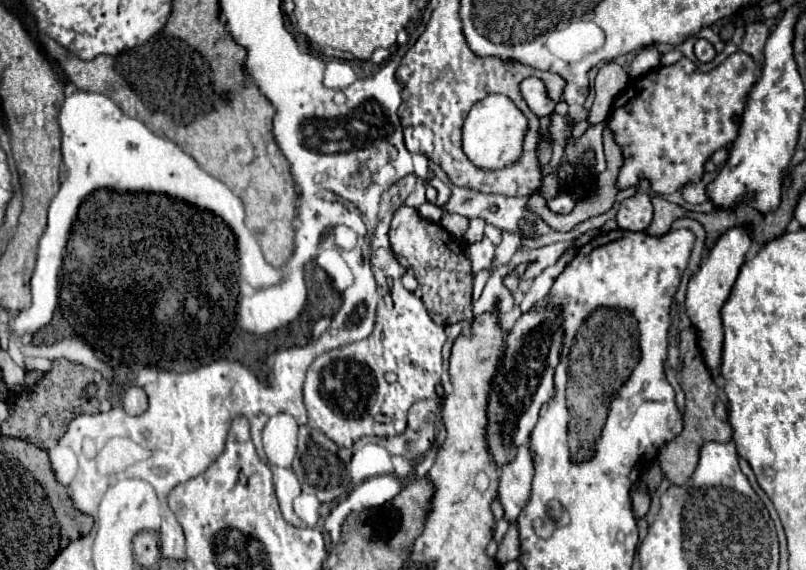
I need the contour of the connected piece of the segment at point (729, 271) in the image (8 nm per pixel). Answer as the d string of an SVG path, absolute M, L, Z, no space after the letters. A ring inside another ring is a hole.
M745 228L727 230L715 242L715 246L709 250L707 258L701 260L699 270L691 278L689 288L687 288L687 300L685 300L687 314L691 318L691 324L697 328L699 346L701 346L703 356L705 356L705 364L713 372L713 376L717 376L717 368L719 368L719 362L721 362L721 348L723 348L723 342L719 342L719 330L723 330L721 328L721 306L727 302L727 298L731 294L731 288L737 280L737 274L743 266L745 254L751 248L751 244L753 244L753 240L751 240L749 230L745 230Z

